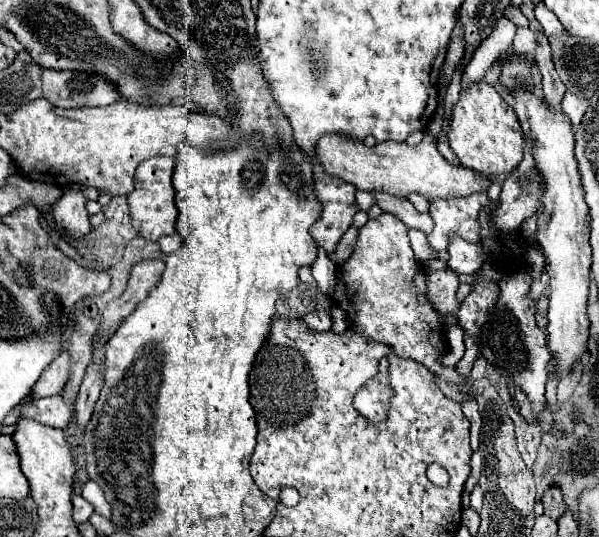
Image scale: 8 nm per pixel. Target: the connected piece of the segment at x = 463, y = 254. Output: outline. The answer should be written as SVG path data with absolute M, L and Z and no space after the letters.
M449 234L449 260L447 264L457 272L457 274L473 274L477 268L481 268L481 262L485 256L481 244L471 244L459 238L457 234Z

